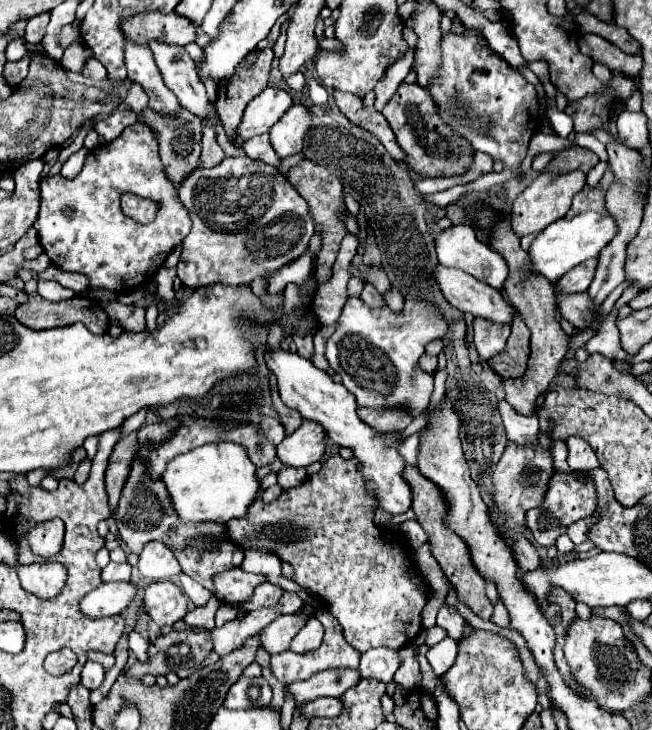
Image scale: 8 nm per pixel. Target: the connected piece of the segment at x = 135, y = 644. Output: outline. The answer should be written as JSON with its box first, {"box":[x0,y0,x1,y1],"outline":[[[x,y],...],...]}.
{"box":[130,639,148,663],"outline":[[[130,639],[130,651],[134,651],[134,655],[138,657],[138,660],[145,663],[148,660],[148,643],[144,639]]]}

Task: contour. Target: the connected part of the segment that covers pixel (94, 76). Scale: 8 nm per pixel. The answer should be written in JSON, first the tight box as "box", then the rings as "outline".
{"box":[80,59,107,81],"outline":[[[88,59],[80,73],[82,73],[82,75],[86,75],[86,77],[90,77],[93,81],[107,77],[105,67],[96,59]]]}

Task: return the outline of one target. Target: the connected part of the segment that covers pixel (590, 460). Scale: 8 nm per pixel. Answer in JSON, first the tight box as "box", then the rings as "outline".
{"box":[566,437,600,471],"outline":[[[570,437],[566,441],[566,445],[568,445],[568,465],[570,465],[570,469],[590,471],[590,469],[596,469],[600,465],[598,459],[596,459],[596,453],[588,447],[588,443],[584,439]]]}

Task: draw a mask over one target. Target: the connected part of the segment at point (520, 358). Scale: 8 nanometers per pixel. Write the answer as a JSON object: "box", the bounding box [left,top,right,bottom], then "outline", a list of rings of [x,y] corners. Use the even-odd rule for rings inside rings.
{"box":[486,315,530,379],"outline":[[[518,315],[518,317],[514,317],[512,335],[508,337],[506,349],[498,357],[488,359],[486,363],[496,375],[500,375],[502,379],[510,379],[510,377],[522,375],[526,371],[528,355],[530,355],[530,331]]]}

